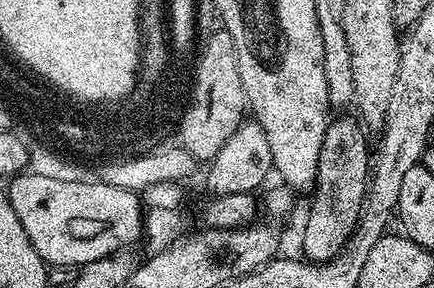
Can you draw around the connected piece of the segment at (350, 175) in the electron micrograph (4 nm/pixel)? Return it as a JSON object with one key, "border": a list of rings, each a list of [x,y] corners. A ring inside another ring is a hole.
{"border":[[[352,115],[352,117],[339,117],[328,120],[327,130],[325,131],[325,139],[321,143],[321,159],[317,163],[317,179],[315,180],[315,188],[313,190],[313,196],[310,198],[311,210],[307,213],[307,222],[303,225],[303,253],[302,256],[306,260],[314,261],[316,263],[320,261],[332,261],[334,257],[338,257],[342,253],[343,249],[347,246],[347,241],[354,235],[355,230],[363,215],[363,202],[367,199],[367,187],[369,184],[369,174],[373,169],[373,157],[369,152],[369,145],[367,149],[367,136],[369,136],[368,130],[361,124],[358,116]]]}

